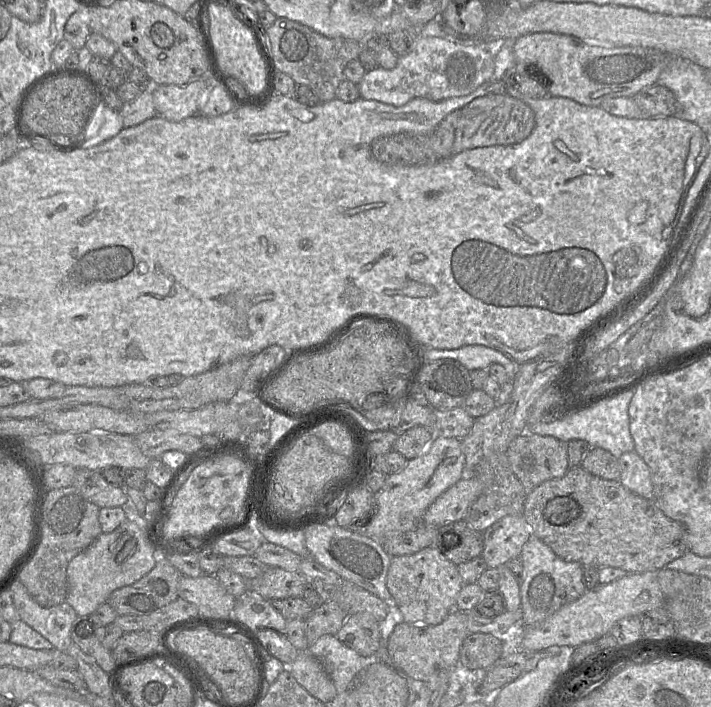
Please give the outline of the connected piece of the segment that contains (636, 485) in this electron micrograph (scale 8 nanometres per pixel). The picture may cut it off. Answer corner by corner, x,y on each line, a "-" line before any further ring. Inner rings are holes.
626,452
618,458
620,465
620,483
631,492
654,500
651,473
648,465
637,452

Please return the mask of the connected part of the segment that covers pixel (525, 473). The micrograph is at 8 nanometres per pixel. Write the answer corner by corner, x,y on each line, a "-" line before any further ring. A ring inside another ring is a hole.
524,432
511,441
506,455
514,475
526,490
532,490
547,480
561,478
570,468
567,457
567,442
551,436

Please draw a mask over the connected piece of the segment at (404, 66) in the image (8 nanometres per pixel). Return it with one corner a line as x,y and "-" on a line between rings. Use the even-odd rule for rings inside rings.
431,21
419,29
414,49
399,56
393,69
387,70
379,66
366,71
357,84
360,97
398,107
414,98
441,101
465,96
484,83
490,82
494,73
496,45
502,41
484,43
476,38
456,37
451,31
440,32
434,29
436,22

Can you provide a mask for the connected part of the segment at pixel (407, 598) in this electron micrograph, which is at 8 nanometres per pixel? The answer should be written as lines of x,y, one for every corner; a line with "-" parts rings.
429,546
414,554
392,557
386,585
403,614
404,622
412,625
436,625
455,608
464,584
457,565
447,560
435,546

